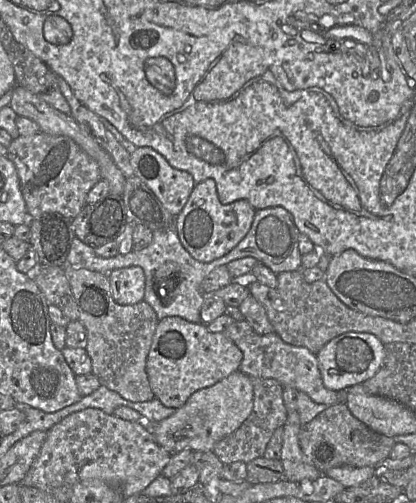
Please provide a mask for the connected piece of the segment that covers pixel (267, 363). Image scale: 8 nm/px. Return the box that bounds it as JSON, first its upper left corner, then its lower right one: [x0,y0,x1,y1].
[234,332,338,406]

